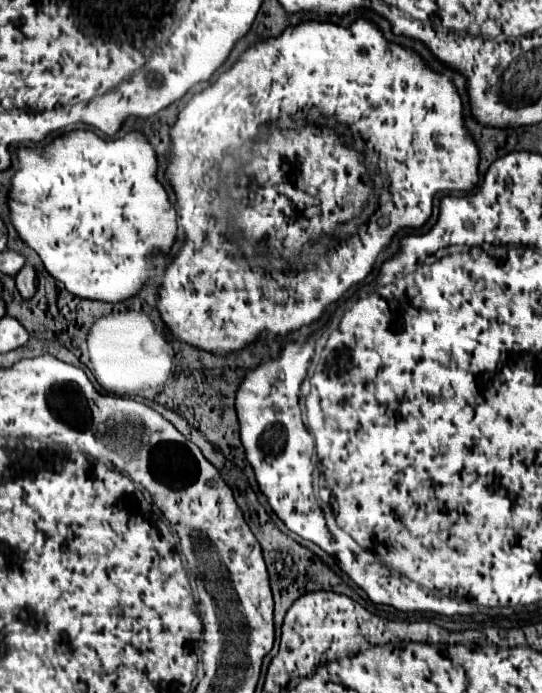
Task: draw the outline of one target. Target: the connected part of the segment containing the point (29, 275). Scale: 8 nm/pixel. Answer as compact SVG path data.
M26 264L18 274L16 274L16 288L24 298L32 298L36 294L36 270L34 266Z

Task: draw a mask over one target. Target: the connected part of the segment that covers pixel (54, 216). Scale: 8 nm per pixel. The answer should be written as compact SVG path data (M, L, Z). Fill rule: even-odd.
M74 130L44 150L18 150L18 162L20 168L8 194L12 224L20 238L38 252L50 276L80 298L122 302L138 294L150 274L148 254L154 248L168 252L176 238L176 210L164 186L154 178L156 156L146 138L136 132L124 138L100 138L90 130Z

